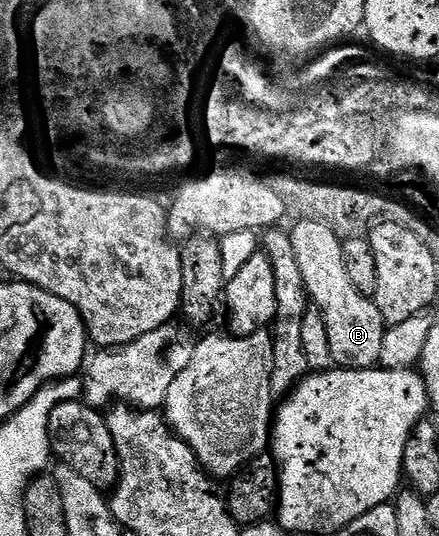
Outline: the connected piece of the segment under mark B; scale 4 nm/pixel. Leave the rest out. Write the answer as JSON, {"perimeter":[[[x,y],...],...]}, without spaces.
{"perimeter":[[[301,218],[299,222],[290,231],[294,257],[298,273],[302,273],[307,298],[325,319],[333,364],[350,371],[377,366],[382,357],[382,341],[386,330],[382,313],[378,313],[378,305],[369,296],[354,289],[346,273],[346,261],[342,261],[342,240],[334,233],[334,229],[317,219]]]}

